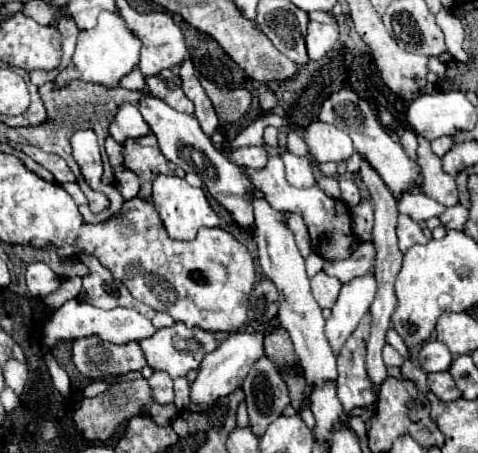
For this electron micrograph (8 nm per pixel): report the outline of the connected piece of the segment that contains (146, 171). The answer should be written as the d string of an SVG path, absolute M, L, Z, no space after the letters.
M155 135L129 139L123 145L123 155L125 155L125 167L131 169L133 173L137 173L137 177L141 181L139 197L145 201L151 199L151 183L155 181L155 177L159 173L173 175L177 169L171 161L167 161L163 157L161 149L157 147Z

